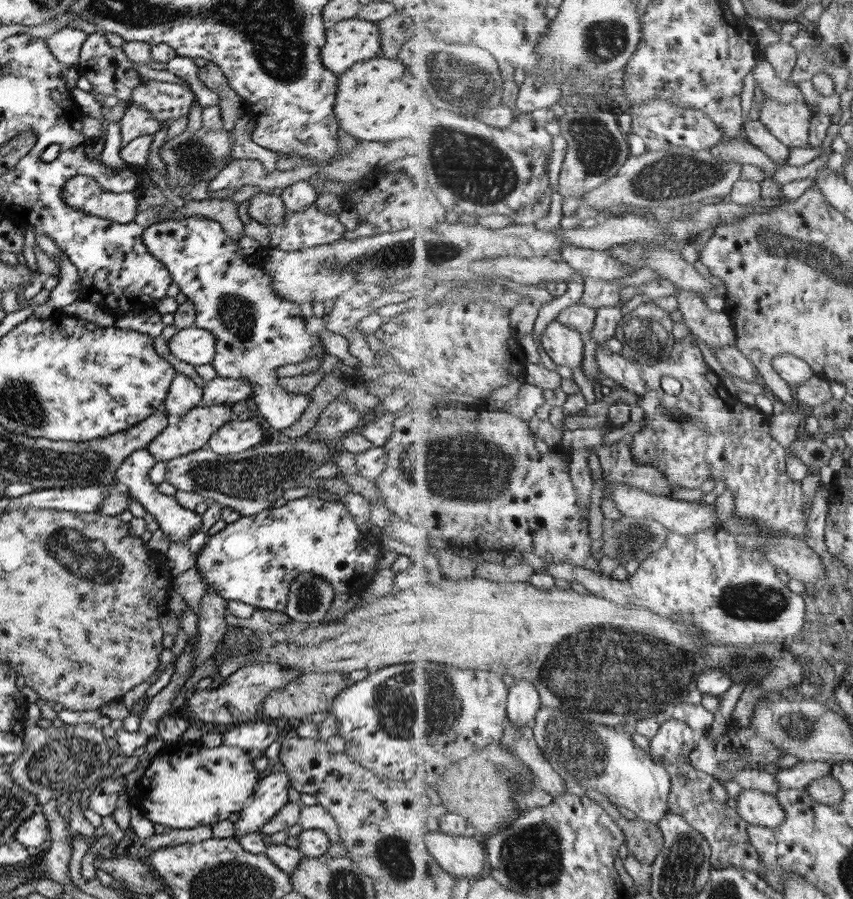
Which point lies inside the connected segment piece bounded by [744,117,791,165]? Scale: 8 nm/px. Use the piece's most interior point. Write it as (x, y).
(758, 133)

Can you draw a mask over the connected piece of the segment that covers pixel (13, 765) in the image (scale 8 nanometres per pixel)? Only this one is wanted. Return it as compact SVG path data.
M29 703L23 714L24 749L17 758L10 762L8 775L23 790L30 792L43 806L48 800L57 798L57 790L82 790L88 793L97 785L101 776L101 766L106 764L111 756L110 749L105 744L105 737L100 729L95 729L91 723L78 723L55 728L53 725L40 728L35 722L40 719L38 707Z

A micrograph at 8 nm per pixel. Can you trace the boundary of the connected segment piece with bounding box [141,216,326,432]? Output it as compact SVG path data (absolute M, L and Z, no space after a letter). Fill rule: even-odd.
M191 216L166 220L159 222L159 224L151 224L151 226L143 230L141 236L141 242L146 248L146 251L151 256L154 256L157 260L159 260L159 262L163 263L163 266L169 271L171 282L173 282L173 284L177 284L179 292L185 296L186 300L190 300L191 304L193 304L195 311L195 316L193 316L193 326L202 328L203 330L208 330L213 335L215 354L211 359L210 365L212 366L214 372L216 372L216 376L221 378L232 378L233 380L244 380L244 382L248 382L248 384L250 384L250 390L252 390L252 398L254 399L257 413L259 414L260 419L265 422L266 427L268 427L271 431L279 432L282 429L294 424L294 422L300 418L303 410L307 408L310 392L305 393L304 395L287 392L284 388L281 388L278 385L278 382L276 381L277 377L275 376L275 369L283 364L297 364L297 362L303 362L303 360L307 360L307 358L311 358L312 356L322 358L326 353L325 349L323 349L323 345L318 341L318 335L312 335L306 331L304 323L305 320L301 314L299 305L296 302L282 299L272 289L272 286L270 285L270 282L272 281L271 277L267 273L264 273L260 267L262 266L262 258L260 257L261 252L258 251L252 255L241 258L240 252L238 251L237 242L232 241L225 233L223 233L221 226L217 222L213 222L213 220L209 220L205 217L196 218Z

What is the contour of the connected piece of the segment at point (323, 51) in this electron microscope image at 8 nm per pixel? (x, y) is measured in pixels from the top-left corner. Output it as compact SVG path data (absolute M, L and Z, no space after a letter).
M355 17L339 20L335 24L326 25L324 43L320 48L321 64L332 72L331 74L338 77L352 64L381 56L380 47L380 34L375 23L357 20Z

